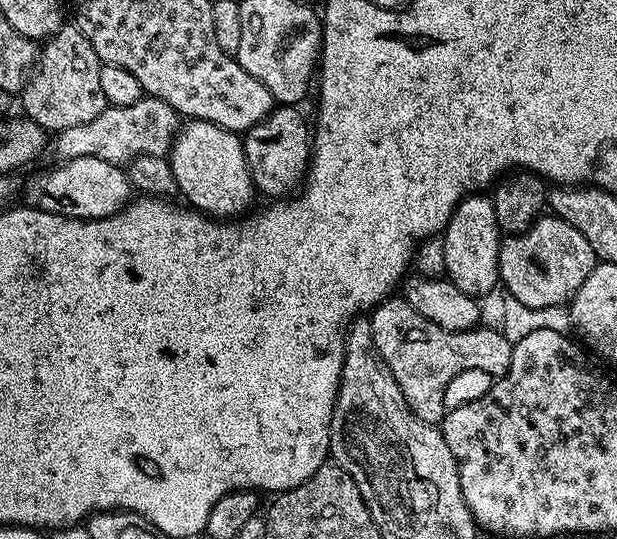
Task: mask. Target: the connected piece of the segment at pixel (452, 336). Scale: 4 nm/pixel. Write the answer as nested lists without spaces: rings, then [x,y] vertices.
[[[389,297],[370,312],[372,336],[378,353],[386,361],[402,397],[412,412],[427,423],[443,423],[448,386],[467,371],[481,371],[499,377],[510,369],[513,344],[495,326],[477,325],[468,331],[438,329],[434,321],[426,321],[402,297]]]

